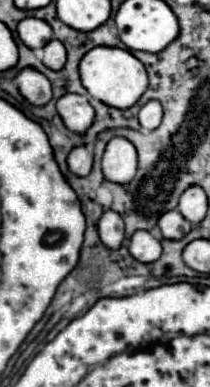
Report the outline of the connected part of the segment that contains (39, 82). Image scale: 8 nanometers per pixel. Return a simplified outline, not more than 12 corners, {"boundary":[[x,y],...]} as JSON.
{"boundary":[[34,67],[16,75],[20,93],[32,105],[52,99],[48,79]]}

